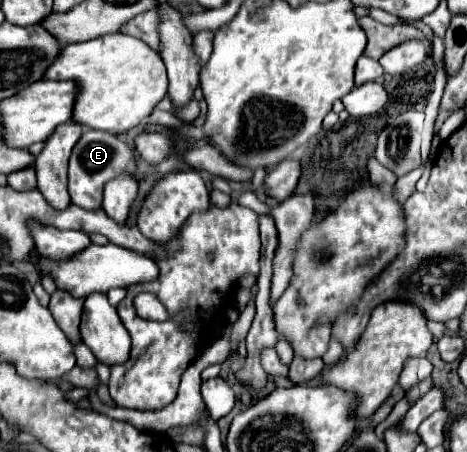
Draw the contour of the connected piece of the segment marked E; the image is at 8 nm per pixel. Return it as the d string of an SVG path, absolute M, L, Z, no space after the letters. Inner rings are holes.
M86 130L78 144L72 150L70 156L70 168L68 168L68 192L70 200L78 204L80 208L100 208L102 204L102 188L108 180L114 176L130 172L132 176L136 174L136 160L134 160L134 150L128 148L122 140L118 140L110 132L100 132L100 130Z

